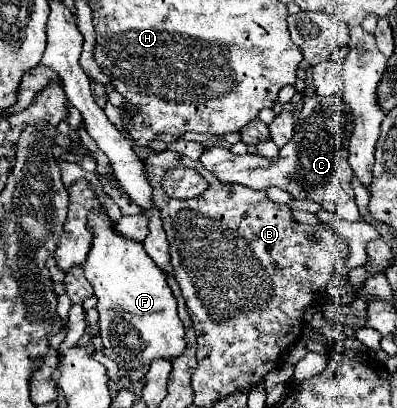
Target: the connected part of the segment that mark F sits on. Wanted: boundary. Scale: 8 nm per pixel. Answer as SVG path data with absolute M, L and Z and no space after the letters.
M91 212L89 226L95 238L83 270L99 300L97 310L103 354L117 362L119 370L147 368L157 358L171 362L181 356L185 352L185 328L177 316L177 300L163 272L147 256L143 244L117 236L113 232L113 222L105 214Z

